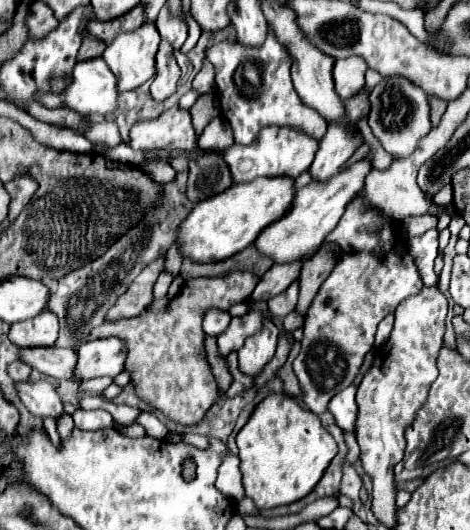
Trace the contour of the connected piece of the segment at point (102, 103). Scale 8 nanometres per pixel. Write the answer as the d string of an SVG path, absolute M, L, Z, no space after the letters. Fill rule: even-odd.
M102 57L98 59L88 59L88 61L82 61L74 67L74 83L68 85L68 89L60 95L40 95L38 93L38 103L48 107L48 109L56 109L60 107L62 103L66 103L70 109L78 111L80 115L86 115L86 117L92 117L94 113L98 115L108 115L116 109L116 101L118 101L118 91L116 91L116 81L114 81L114 75L110 73L106 61Z

